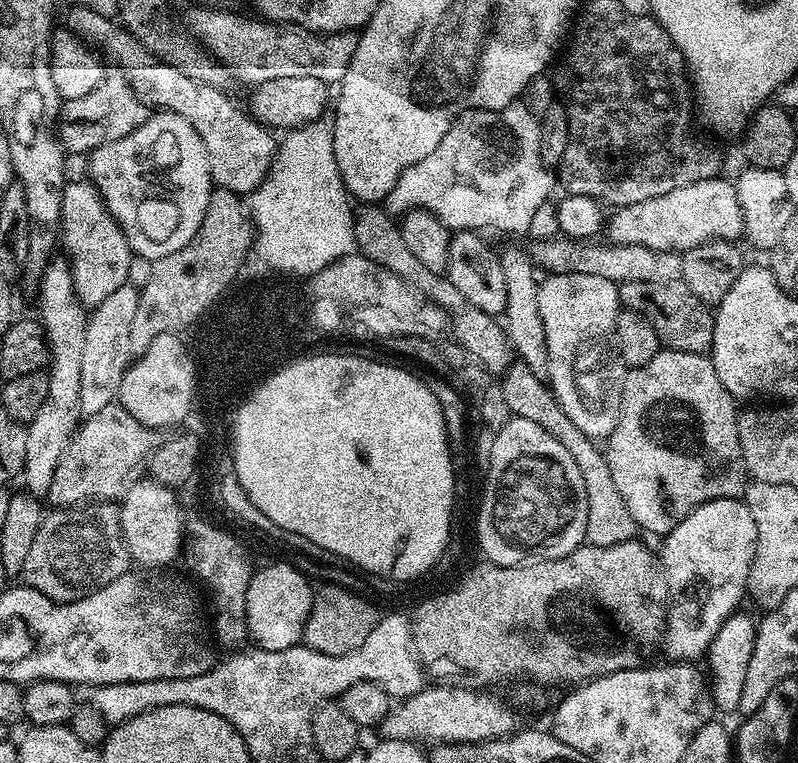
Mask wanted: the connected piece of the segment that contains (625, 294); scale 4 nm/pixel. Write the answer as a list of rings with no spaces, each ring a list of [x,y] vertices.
[[[657,278],[646,282],[622,282],[618,287],[621,309],[642,314],[642,318],[646,318],[650,326],[654,326],[654,334],[658,334],[665,349],[699,356],[711,353],[714,338],[713,313],[709,305],[703,304],[684,285],[683,280]]]

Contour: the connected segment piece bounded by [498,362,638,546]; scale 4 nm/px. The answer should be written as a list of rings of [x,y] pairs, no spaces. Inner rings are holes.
[[[522,362],[513,363],[507,372],[503,373],[499,381],[499,388],[502,390],[502,398],[506,398],[506,406],[512,416],[530,418],[530,422],[538,422],[542,430],[554,434],[566,450],[570,450],[570,458],[578,462],[578,470],[582,470],[582,482],[586,482],[586,530],[584,539],[594,546],[618,546],[618,542],[635,540],[638,536],[638,529],[630,510],[626,510],[626,502],[622,494],[618,494],[618,485],[610,475],[607,455],[602,451],[601,445],[593,440],[591,436],[582,434],[570,418],[562,410],[556,397],[552,395],[552,389],[541,377],[530,370]]]

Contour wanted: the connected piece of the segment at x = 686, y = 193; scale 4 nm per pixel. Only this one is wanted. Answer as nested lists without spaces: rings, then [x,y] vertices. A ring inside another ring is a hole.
[[[724,179],[678,186],[678,190],[670,190],[670,194],[658,194],[658,198],[646,198],[646,202],[615,209],[613,216],[606,220],[607,243],[646,246],[658,254],[683,254],[711,240],[739,241],[744,234],[742,206],[738,206],[735,183]]]

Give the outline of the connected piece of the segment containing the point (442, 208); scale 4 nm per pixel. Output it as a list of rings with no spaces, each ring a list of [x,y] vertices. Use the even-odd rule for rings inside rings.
[[[517,102],[511,104],[497,112],[473,110],[463,112],[452,123],[450,130],[446,134],[446,138],[442,138],[442,142],[438,142],[434,154],[422,158],[422,162],[410,166],[400,175],[398,182],[394,186],[394,190],[387,198],[386,211],[389,216],[399,218],[407,213],[415,212],[418,208],[425,208],[428,212],[434,213],[440,222],[445,224],[450,230],[484,230],[480,228],[493,228],[496,232],[520,232],[520,234],[524,234],[527,233],[530,222],[534,219],[534,214],[538,210],[538,206],[549,201],[551,196],[548,195],[552,192],[552,180],[554,184],[553,173],[545,168],[540,160],[540,120],[533,116],[532,111],[525,108],[523,103]]]

